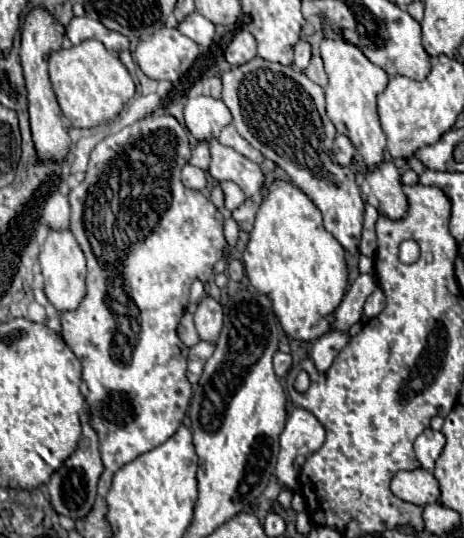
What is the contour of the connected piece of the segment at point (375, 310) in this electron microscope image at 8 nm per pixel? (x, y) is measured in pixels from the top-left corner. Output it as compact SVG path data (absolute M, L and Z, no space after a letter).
M375 289L373 295L365 303L365 317L371 319L371 317L379 315L383 311L383 307L385 307L385 295L383 295L381 289Z

